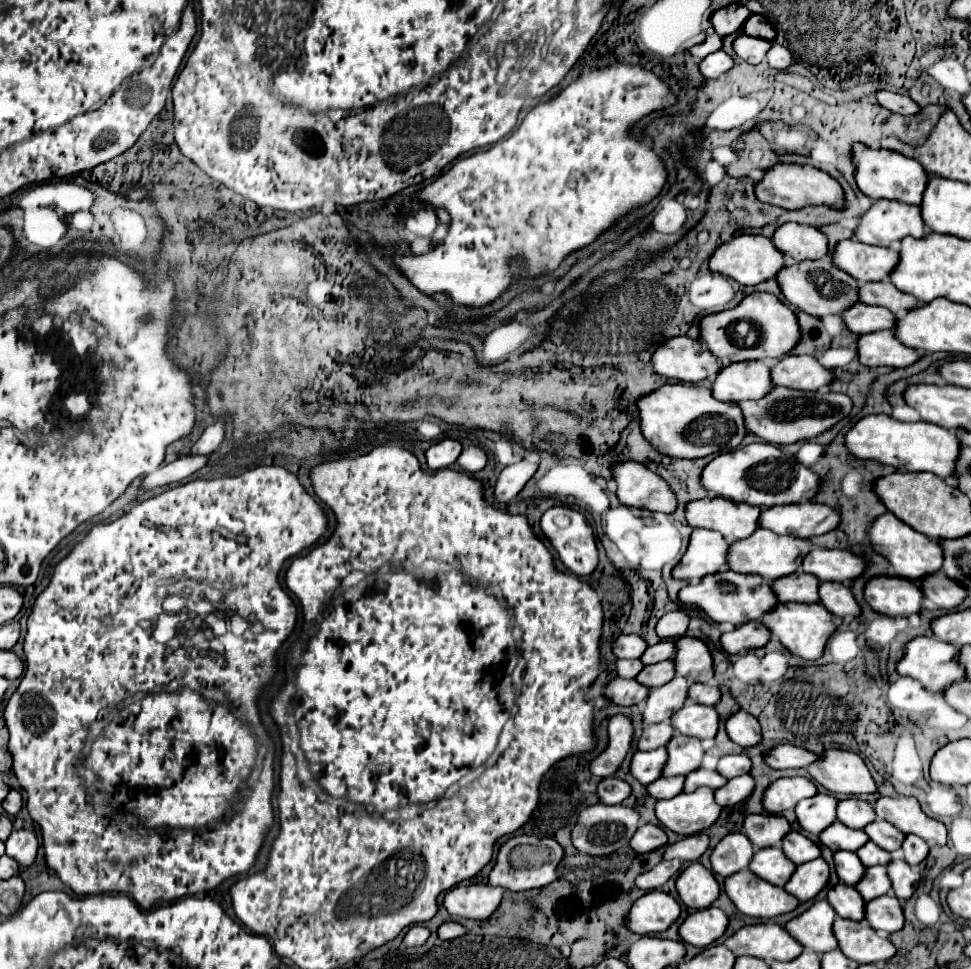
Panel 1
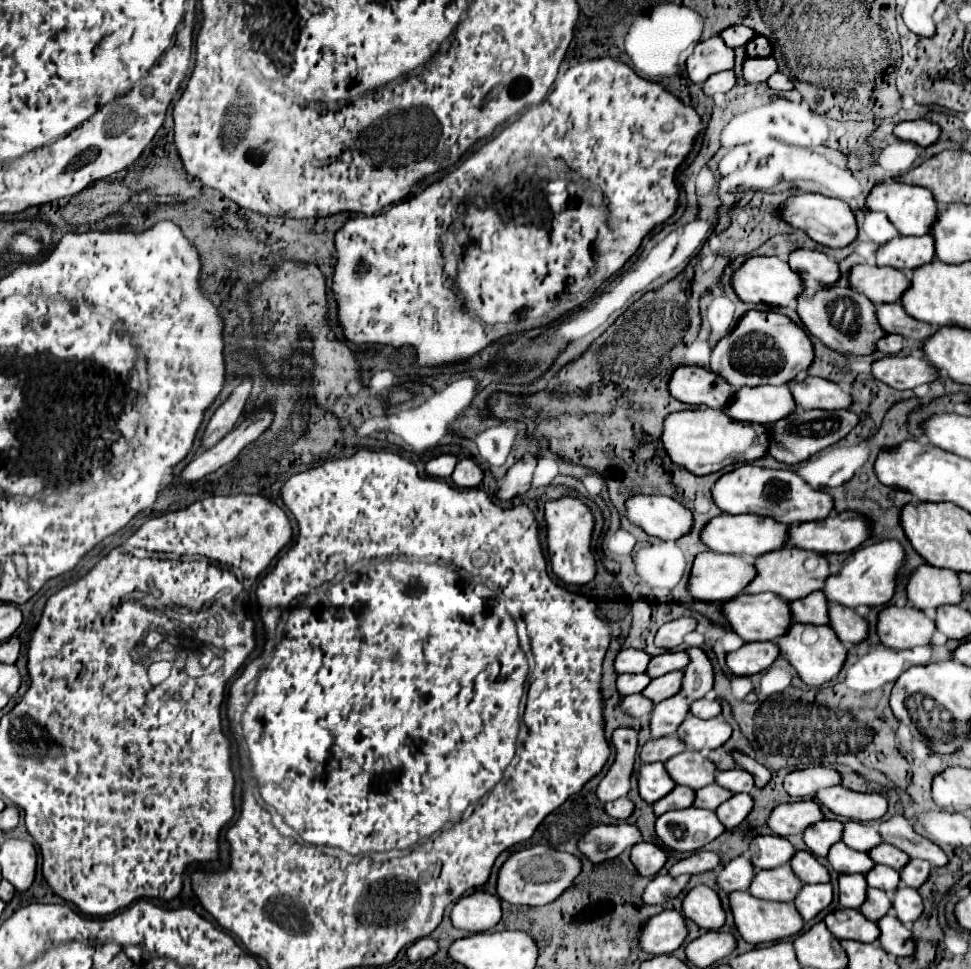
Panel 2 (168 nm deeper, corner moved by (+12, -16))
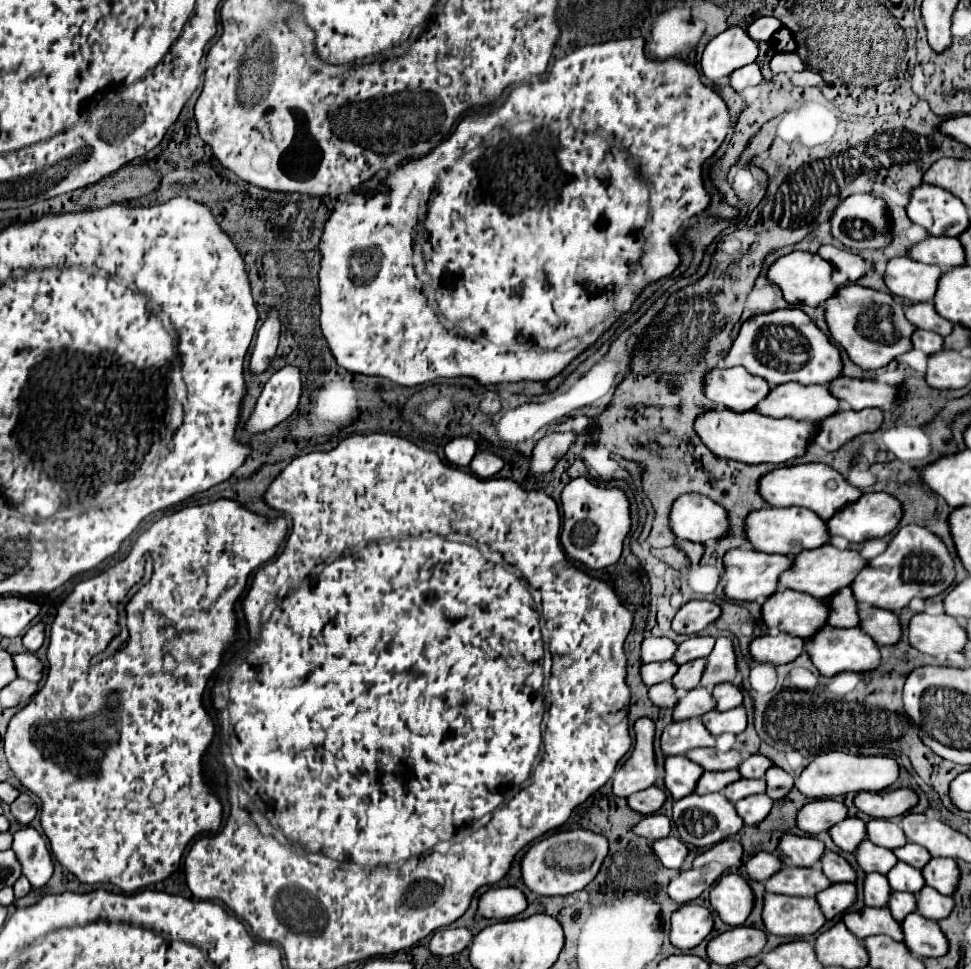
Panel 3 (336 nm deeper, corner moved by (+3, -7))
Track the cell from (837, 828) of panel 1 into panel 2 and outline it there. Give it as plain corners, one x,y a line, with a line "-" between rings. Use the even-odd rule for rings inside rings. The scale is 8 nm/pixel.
844,842
834,844
828,852
828,862
838,874
864,874
874,868
874,862
866,852
856,852

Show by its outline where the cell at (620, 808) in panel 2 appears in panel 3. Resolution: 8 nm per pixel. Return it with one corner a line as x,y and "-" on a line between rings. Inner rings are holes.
649,787
649,789
643,789
639,793
633,793
627,797
627,803
633,811
637,813
643,813
643,815
649,815
649,813
655,813
661,809
661,805
665,803
665,791
659,789
659,787

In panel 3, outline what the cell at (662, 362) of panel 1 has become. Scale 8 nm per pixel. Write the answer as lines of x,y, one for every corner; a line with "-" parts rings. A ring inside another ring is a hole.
743,367
713,369
703,377
705,397
731,411
751,411
765,397
765,391
769,391
769,383
749,375

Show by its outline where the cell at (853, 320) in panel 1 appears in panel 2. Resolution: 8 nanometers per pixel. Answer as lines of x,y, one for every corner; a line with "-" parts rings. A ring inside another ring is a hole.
888,334
878,342
878,350
884,354
898,354
904,348
904,338
898,334

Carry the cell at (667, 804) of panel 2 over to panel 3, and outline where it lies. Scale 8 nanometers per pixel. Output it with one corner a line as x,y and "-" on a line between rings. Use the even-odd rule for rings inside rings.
737,769
733,771
719,771
719,773
703,773
701,779
697,781
695,793
697,795
705,795
705,793
713,793
713,791
721,791
725,785
737,781
741,775

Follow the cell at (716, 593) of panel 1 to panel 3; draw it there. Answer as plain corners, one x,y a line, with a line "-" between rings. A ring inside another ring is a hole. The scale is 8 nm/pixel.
793,589
775,591
761,605
761,619
767,625
767,629
779,629
783,633
807,639
809,635
813,635
813,631
817,631
817,627
823,627
827,623
827,605
801,591
793,591

